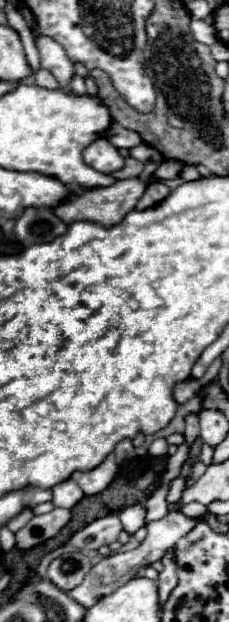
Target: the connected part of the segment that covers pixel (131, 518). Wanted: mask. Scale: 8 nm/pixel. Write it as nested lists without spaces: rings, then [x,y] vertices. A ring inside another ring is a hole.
[[[142,503],[132,505],[132,507],[126,507],[126,509],[122,509],[118,515],[120,515],[120,519],[122,519],[124,529],[126,529],[130,535],[134,535],[140,527],[146,525],[146,505],[142,505]]]

